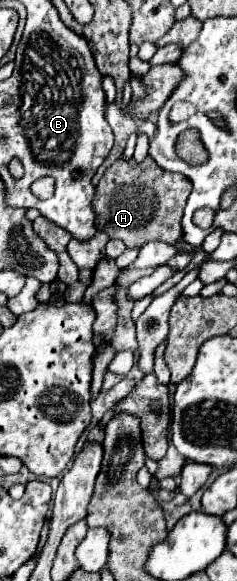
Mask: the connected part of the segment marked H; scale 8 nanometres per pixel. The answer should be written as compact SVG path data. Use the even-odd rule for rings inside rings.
M120 157L106 169L100 183L96 185L96 229L106 233L110 239L122 239L126 247L142 247L148 241L182 241L182 211L190 195L192 183L180 173L168 173L146 157L142 163Z

